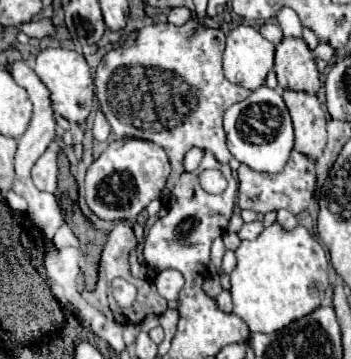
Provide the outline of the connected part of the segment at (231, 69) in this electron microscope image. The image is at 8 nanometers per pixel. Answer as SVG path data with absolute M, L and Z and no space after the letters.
M238 25L228 33L224 51L224 75L230 83L258 89L274 65L274 45L250 25Z

